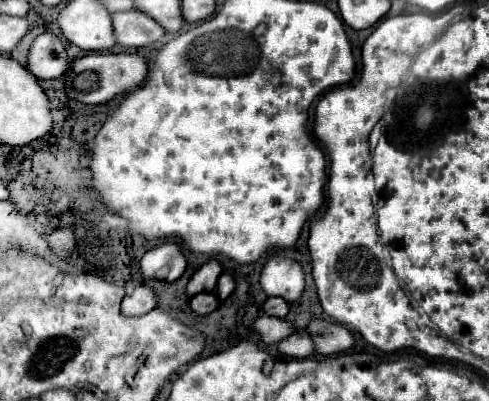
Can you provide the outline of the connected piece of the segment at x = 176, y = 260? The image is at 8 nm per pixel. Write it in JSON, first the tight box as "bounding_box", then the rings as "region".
{"bounding_box":[140,243,186,281],"region":[[[164,243],[158,245],[140,259],[140,271],[144,279],[160,279],[160,281],[176,281],[186,269],[186,259],[178,245]]]}

